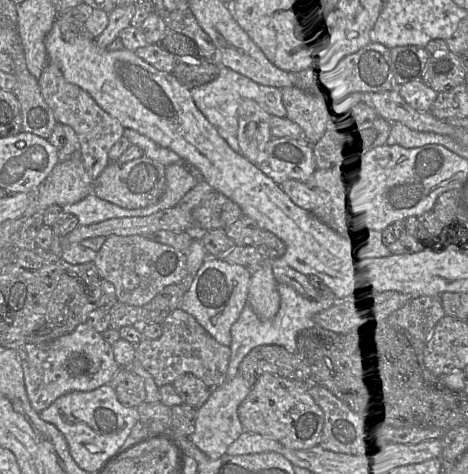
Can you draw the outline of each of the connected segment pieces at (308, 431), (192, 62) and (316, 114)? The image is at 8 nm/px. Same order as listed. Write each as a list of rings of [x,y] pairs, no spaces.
[[[270,373],[262,374],[238,407],[244,432],[274,439],[293,450],[308,450],[319,445],[324,413],[309,394],[309,385]]]
[[[187,56],[175,62],[171,74],[191,90],[216,79],[221,66],[216,58]]]
[[[284,87],[281,93],[286,117],[303,129],[307,142],[316,144],[327,129],[328,101],[298,87]]]

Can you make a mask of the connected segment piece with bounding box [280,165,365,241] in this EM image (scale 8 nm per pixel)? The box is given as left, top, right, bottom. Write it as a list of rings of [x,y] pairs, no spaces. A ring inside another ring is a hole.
[[[335,165],[327,169],[316,169],[305,182],[286,180],[280,184],[282,190],[297,206],[309,211],[322,223],[349,240],[357,240],[363,233],[347,219],[347,205],[353,191],[353,166]]]

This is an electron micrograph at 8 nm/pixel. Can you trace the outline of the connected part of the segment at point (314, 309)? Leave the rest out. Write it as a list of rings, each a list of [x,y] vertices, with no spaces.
[[[278,283],[277,289],[280,295],[280,307],[274,318],[261,320],[247,303],[239,318],[231,327],[231,356],[229,360],[226,380],[230,380],[239,374],[239,366],[243,358],[254,348],[260,345],[279,345],[291,353],[297,353],[297,336],[305,329],[316,325],[314,316],[336,303],[336,296],[330,288],[321,292],[320,299],[309,299],[298,294],[291,286]]]

